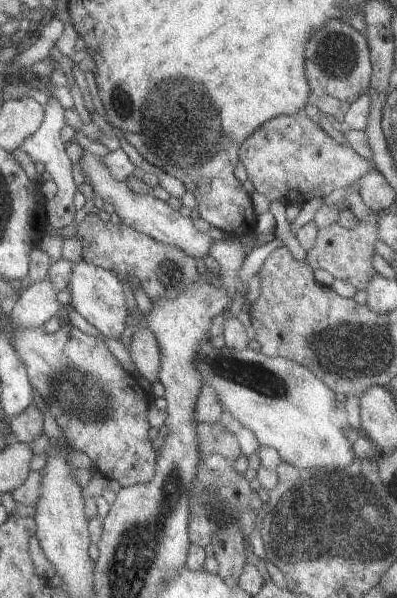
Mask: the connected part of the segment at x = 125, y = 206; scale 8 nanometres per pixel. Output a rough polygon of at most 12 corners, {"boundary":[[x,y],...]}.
{"boundary":[[98,155],[78,167],[120,221],[188,257],[208,255],[208,233],[166,201],[112,179]]}

